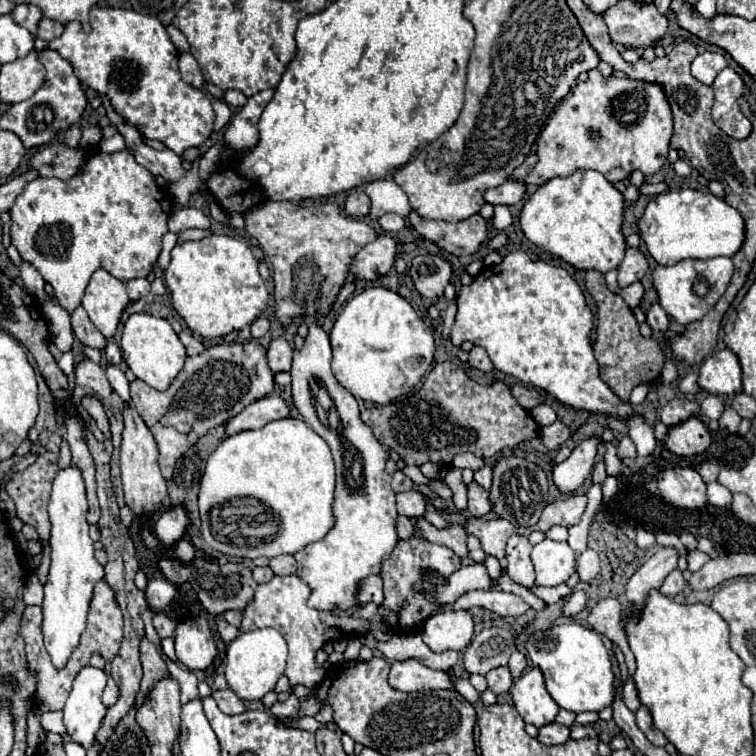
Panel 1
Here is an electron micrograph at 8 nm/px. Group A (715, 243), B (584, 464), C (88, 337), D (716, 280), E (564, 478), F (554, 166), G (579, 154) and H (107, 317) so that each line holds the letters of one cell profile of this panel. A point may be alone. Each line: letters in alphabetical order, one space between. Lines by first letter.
A
B E
C
D
F G
H

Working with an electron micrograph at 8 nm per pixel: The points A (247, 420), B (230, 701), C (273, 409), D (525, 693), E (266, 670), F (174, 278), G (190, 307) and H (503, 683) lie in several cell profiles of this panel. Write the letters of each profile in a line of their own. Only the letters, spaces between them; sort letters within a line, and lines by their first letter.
A C
B
D
E
F G
H

